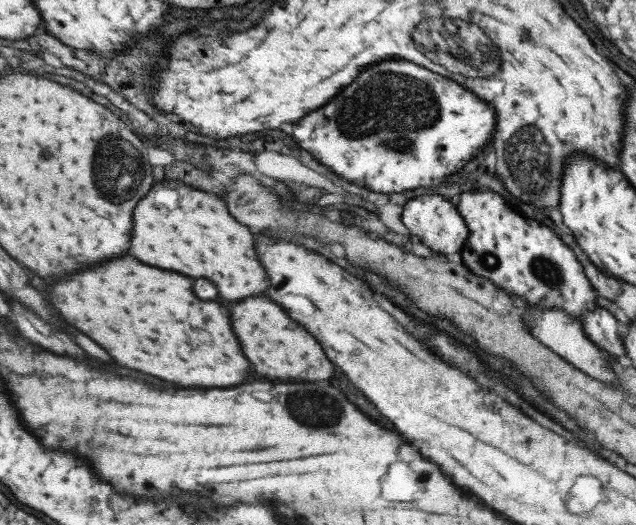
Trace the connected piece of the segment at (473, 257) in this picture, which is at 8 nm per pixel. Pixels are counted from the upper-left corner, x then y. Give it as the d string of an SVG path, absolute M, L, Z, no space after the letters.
M470 191L470 193L462 193L459 198L455 208L458 209L469 233L461 248L461 263L474 275L489 279L508 295L519 297L522 302L540 308L559 308L568 317L582 323L581 319L597 306L595 304L596 293L586 279L582 266L578 263L573 251L560 241L557 233L533 219L528 220L524 215L518 215L516 209L504 205L502 197L496 193Z

